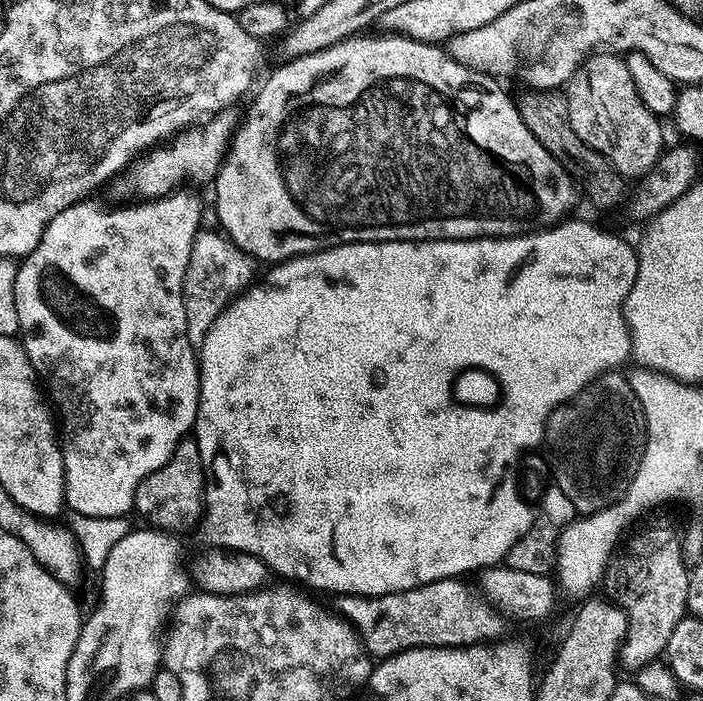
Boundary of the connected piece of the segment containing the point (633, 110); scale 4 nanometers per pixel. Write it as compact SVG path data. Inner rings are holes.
M609 50L593 52L568 79L566 95L568 121L582 142L598 150L598 154L605 156L625 178L639 178L652 171L666 148L664 132L660 129L662 120L647 108L639 96L623 55Z

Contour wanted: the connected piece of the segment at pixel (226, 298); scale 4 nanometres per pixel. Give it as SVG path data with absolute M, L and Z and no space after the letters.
M201 230L196 233L190 250L190 262L186 266L186 334L193 346L199 346L203 342L210 326L214 326L218 314L222 314L222 310L253 283L252 275L258 268L257 261L253 260L250 254L243 252L223 231L215 231Z

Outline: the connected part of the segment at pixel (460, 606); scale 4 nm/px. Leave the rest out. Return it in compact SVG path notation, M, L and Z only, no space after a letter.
M460 578L435 580L410 590L391 592L381 596L345 596L339 597L338 610L356 629L365 648L373 657L383 658L405 652L411 648L464 648L467 644L492 642L501 635L505 621L477 591L467 588Z

